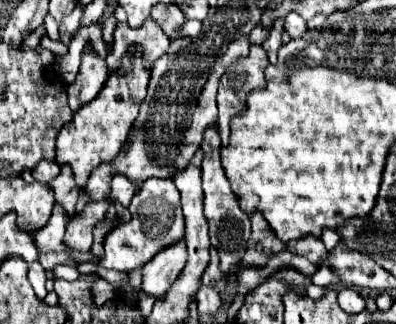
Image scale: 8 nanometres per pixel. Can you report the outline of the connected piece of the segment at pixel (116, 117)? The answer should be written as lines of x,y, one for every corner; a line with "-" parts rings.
129,68
125,72
111,72
105,88
99,92
99,96
81,106
75,112
73,124
69,124
65,130
57,136
57,164
59,166
71,166
73,176
77,178
77,186
85,188
87,178
93,168
97,168
103,162
111,162
121,146
125,144
129,130
137,118
139,104
143,102
147,94
147,82
149,72
145,68

